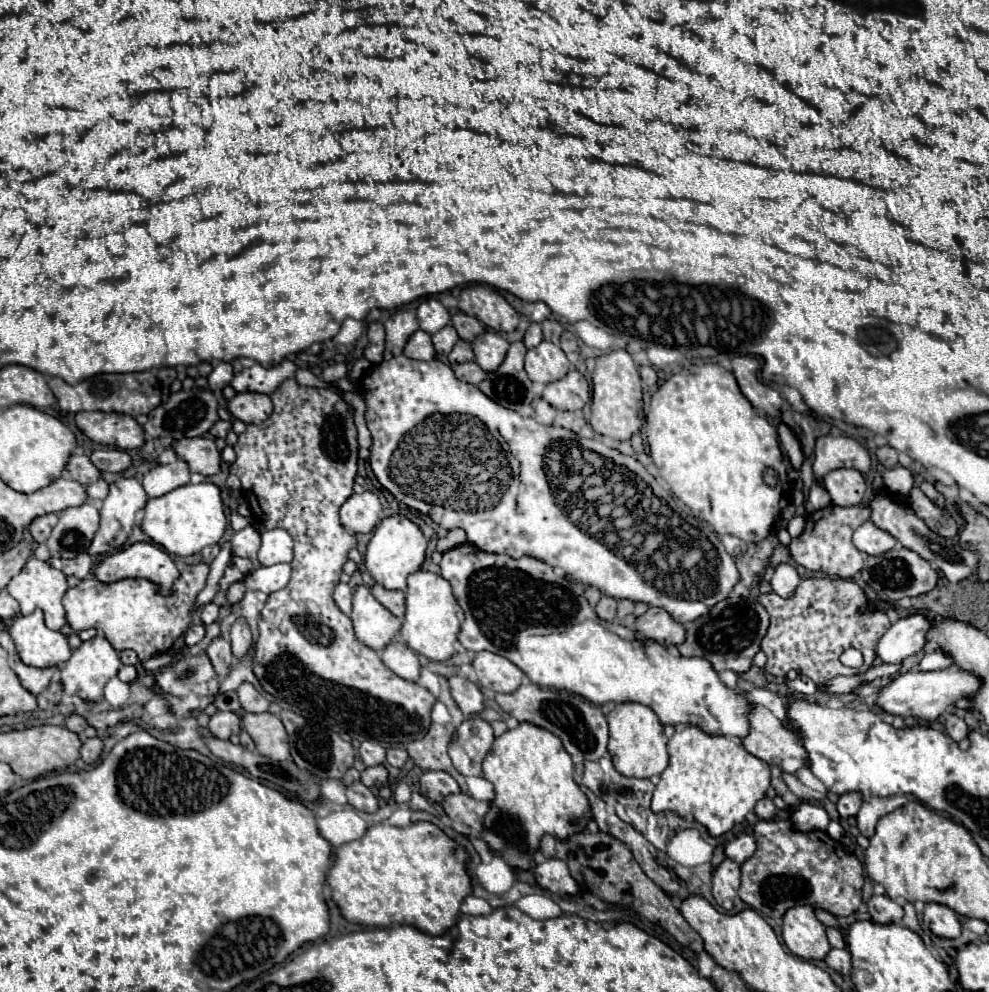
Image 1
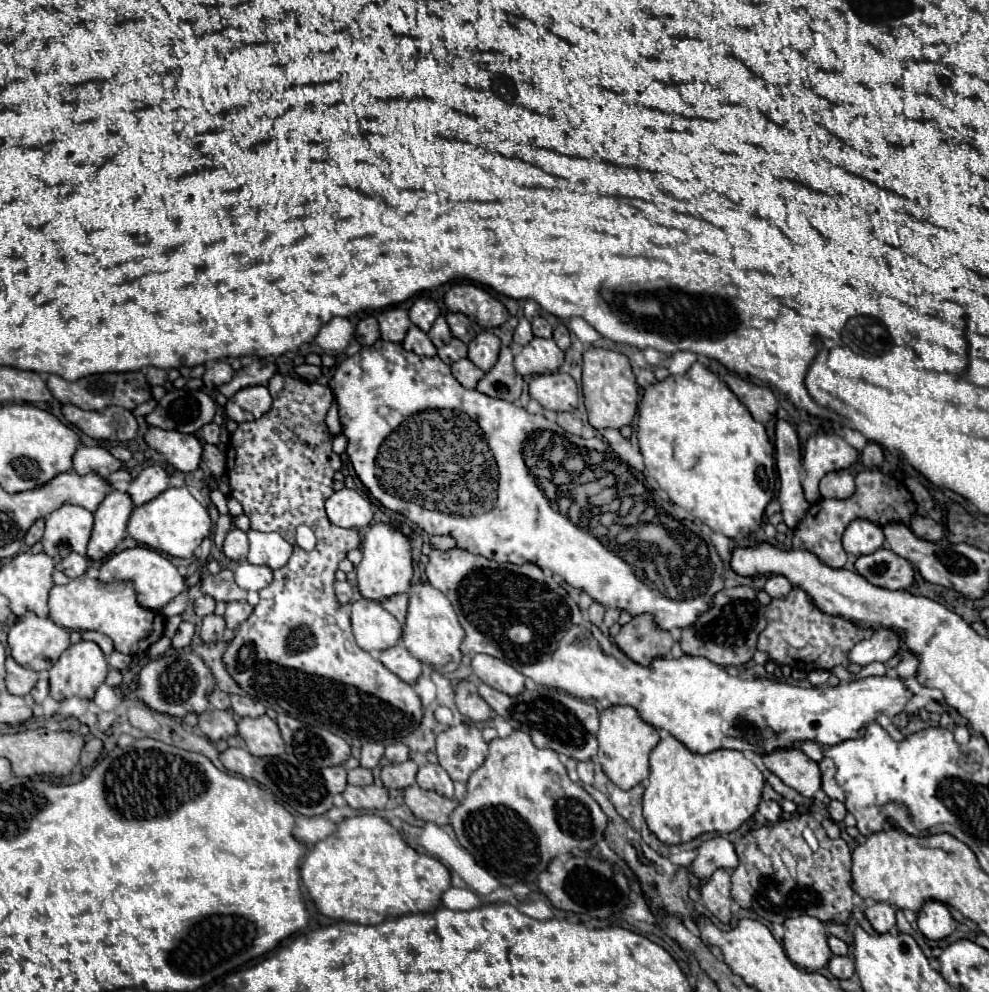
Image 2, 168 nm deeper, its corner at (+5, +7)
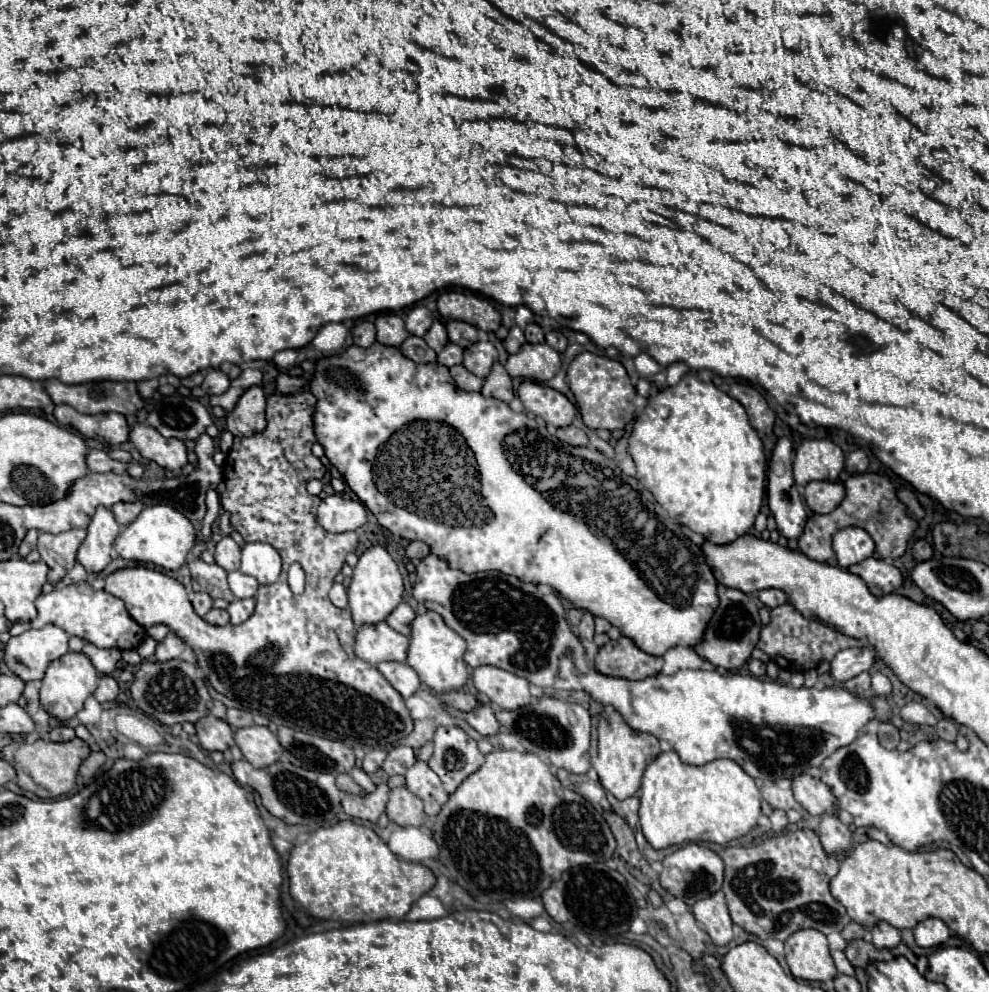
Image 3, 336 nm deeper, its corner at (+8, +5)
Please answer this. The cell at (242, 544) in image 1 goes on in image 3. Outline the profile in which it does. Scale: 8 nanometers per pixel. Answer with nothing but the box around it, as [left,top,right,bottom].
[214,537,240,571]

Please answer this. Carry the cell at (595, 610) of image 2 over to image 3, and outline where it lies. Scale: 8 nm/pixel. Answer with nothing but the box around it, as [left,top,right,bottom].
[578,613,594,641]

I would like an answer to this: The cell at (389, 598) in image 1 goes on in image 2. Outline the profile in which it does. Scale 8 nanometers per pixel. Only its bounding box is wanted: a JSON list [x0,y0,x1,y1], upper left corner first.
[381,593,407,623]

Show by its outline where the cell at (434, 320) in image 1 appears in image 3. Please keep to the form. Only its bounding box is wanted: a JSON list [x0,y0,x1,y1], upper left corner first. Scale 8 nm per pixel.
[406,305,432,337]

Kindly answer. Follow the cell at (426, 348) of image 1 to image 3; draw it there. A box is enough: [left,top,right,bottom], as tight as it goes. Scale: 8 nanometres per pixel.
[402,335,436,363]

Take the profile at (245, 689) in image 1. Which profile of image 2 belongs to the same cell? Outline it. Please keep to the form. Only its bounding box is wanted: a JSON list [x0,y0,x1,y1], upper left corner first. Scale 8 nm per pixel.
[231,695,265,717]

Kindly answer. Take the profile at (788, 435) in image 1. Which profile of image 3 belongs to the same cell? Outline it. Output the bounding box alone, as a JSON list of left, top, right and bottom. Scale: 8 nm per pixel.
[768,437,808,539]

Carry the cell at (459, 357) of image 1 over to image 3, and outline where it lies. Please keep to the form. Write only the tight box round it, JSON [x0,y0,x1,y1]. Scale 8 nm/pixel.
[438,343,464,367]

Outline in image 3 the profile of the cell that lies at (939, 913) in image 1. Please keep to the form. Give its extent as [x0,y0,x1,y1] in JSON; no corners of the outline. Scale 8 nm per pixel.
[914,919,950,947]

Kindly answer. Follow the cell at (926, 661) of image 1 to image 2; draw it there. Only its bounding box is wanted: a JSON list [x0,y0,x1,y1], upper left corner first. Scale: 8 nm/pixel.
[897,655,919,679]

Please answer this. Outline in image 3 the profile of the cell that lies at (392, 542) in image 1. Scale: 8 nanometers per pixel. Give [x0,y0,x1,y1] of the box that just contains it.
[348,545,404,627]

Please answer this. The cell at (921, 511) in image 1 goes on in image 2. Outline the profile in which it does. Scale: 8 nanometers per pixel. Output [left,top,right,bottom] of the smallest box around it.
[911,511,945,541]

